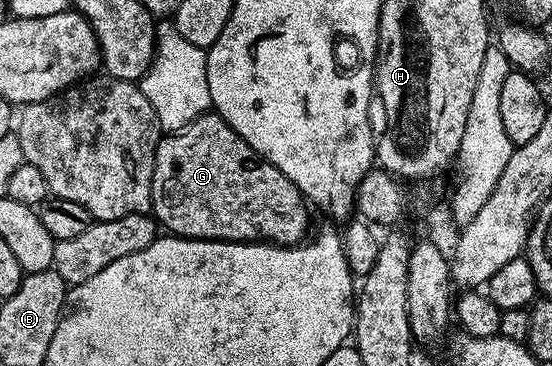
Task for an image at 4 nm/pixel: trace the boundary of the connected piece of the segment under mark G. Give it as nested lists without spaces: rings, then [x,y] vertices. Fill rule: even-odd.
[[[215,113],[200,115],[194,122],[186,125],[180,131],[165,134],[156,146],[151,214],[165,232],[183,235],[185,239],[217,239],[223,243],[275,243],[278,247],[291,247],[297,243],[305,242],[306,236],[309,234],[308,211],[310,212],[310,207],[304,194],[293,185],[290,177],[283,175],[273,163],[260,156],[241,135],[234,133],[232,126],[221,115]]]

